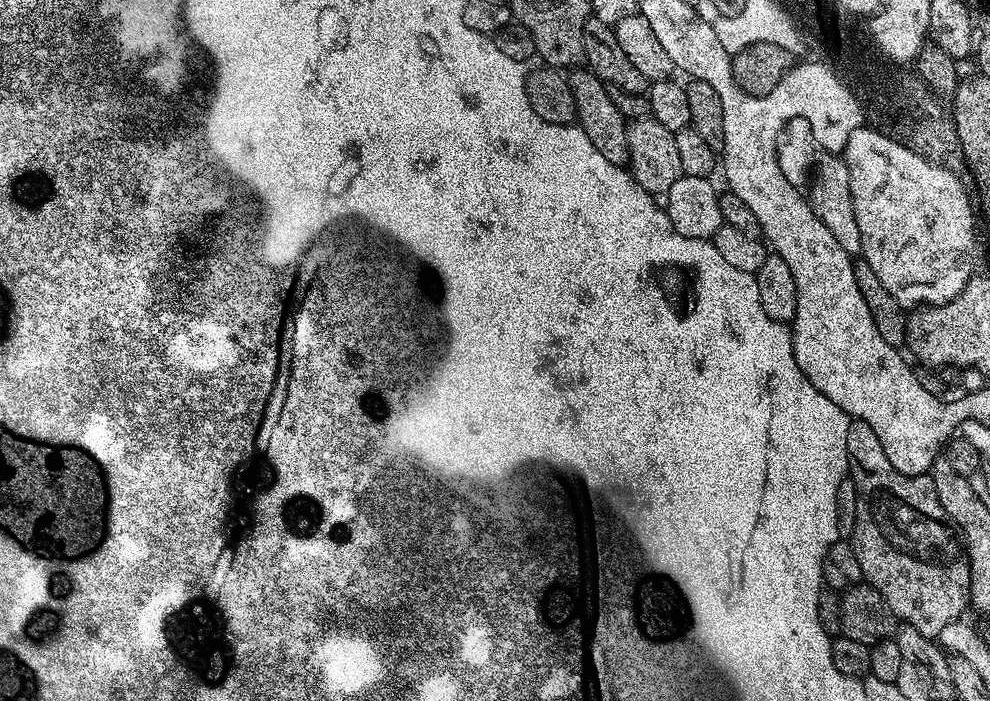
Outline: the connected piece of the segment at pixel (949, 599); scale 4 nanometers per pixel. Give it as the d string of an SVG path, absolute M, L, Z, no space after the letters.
M853 419L849 423L848 429L846 430L846 454L848 455L850 478L855 482L856 489L858 490L858 514L856 515L856 521L850 533L850 543L856 550L858 572L864 575L861 577L867 583L880 591L882 598L886 598L886 602L890 606L892 613L896 616L897 621L903 622L909 628L918 630L923 636L939 637L940 631L944 627L950 626L950 622L959 620L965 615L964 607L967 609L970 604L968 596L970 594L971 578L968 551L964 549L964 542L956 525L952 523L952 519L948 517L946 510L942 510L942 502L938 502L936 483L932 480L931 475L928 474L923 476L907 476L898 470L894 470L894 466L882 446L882 442L878 442L878 434L874 434L874 430L870 430L870 426L864 420Z

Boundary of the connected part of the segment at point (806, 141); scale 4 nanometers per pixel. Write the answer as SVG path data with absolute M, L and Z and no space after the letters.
M788 120L786 127L778 141L776 149L778 154L778 166L782 166L782 174L786 174L786 182L800 191L800 197L810 205L814 214L834 234L838 246L846 250L849 256L856 258L861 255L860 247L862 246L862 234L858 230L858 218L854 218L854 198L850 194L850 174L845 166L843 159L837 153L827 152L822 146L814 140L810 126L804 120Z

